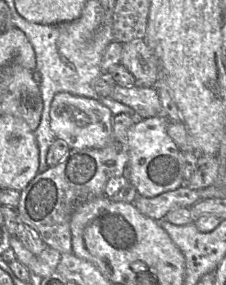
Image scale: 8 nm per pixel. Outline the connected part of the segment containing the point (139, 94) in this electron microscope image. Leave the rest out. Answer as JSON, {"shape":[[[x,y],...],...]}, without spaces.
{"shape":[[[116,84],[109,96],[102,96],[101,97],[109,97],[119,103],[122,103],[126,106],[129,106],[138,118],[146,119],[152,118],[161,114],[161,102],[159,98],[158,91],[154,87],[140,87],[140,86],[129,86],[124,87]]]}

